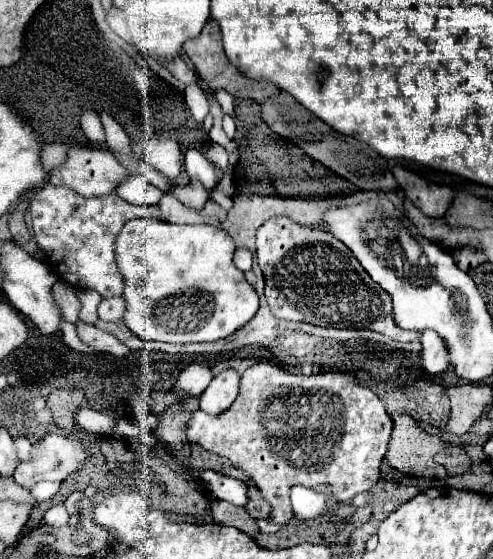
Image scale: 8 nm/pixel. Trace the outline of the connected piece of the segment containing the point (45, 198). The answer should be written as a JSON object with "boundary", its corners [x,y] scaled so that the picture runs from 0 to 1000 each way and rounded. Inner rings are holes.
{"boundary":[[[99,331],[91,342],[71,345],[59,367],[67,417],[79,445],[87,445],[95,470],[120,488],[120,499],[152,517],[189,517],[205,531],[241,531],[249,524],[249,499],[237,485],[229,460],[229,435],[237,417],[262,392],[278,388],[310,388],[331,395],[327,374],[286,370],[254,363],[241,349],[209,349],[209,352],[168,352],[156,349],[140,335]]]}

